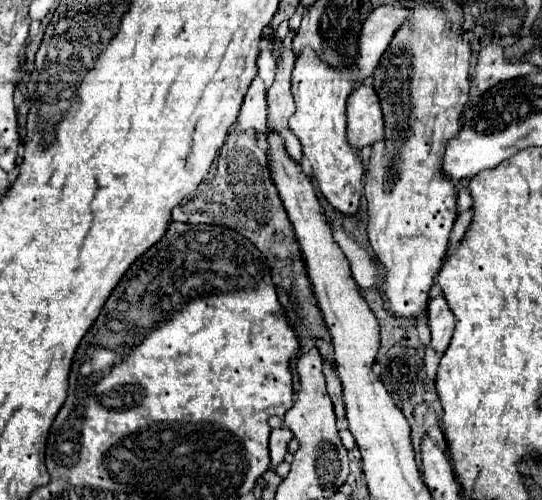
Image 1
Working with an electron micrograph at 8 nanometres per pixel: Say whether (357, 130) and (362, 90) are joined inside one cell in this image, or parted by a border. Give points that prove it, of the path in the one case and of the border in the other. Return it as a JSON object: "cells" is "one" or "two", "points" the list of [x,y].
{"cells":"one","points":[[355,122]]}

